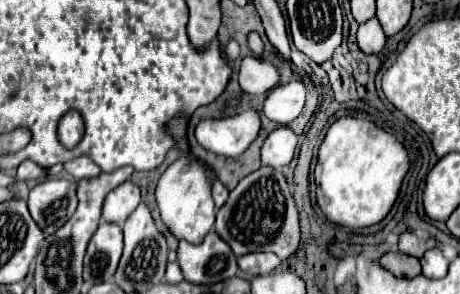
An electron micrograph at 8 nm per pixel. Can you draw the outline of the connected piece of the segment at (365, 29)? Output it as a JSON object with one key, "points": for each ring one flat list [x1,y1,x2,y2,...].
{"points":[[376,18,368,20,366,24,362,24,358,28,356,40,358,40,358,48,364,54,380,54,384,44,386,44,386,36,384,36,384,32,382,32,382,28,380,28]]}

